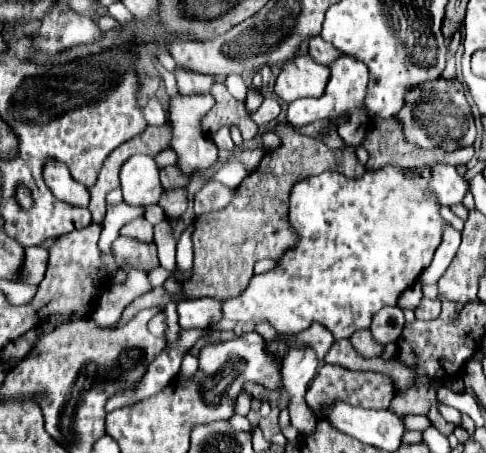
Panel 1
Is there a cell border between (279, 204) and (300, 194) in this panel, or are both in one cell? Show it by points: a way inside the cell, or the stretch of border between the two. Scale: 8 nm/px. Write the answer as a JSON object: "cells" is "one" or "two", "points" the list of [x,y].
{"cells":"two","points":[[296,240],[295,233],[288,219],[291,188],[301,180],[326,171],[332,171]]}

